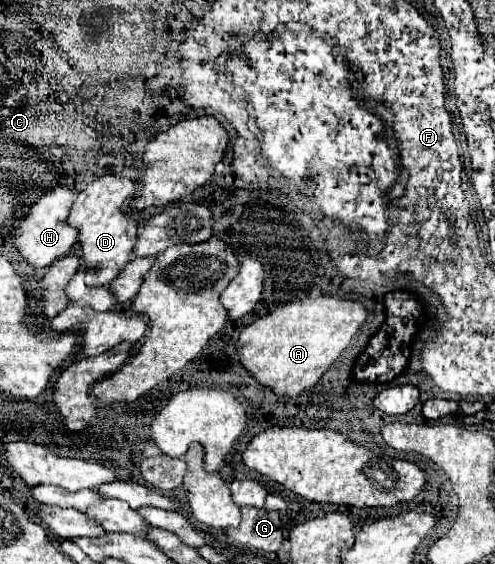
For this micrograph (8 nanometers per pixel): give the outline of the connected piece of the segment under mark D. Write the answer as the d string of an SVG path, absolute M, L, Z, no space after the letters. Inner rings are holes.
M106 174L90 182L76 198L68 224L78 228L78 242L82 246L82 258L86 264L86 284L88 286L106 286L110 284L134 258L134 244L138 240L138 220L126 210L128 202L134 198L136 184L130 178ZM96 264L100 270L94 272Z

